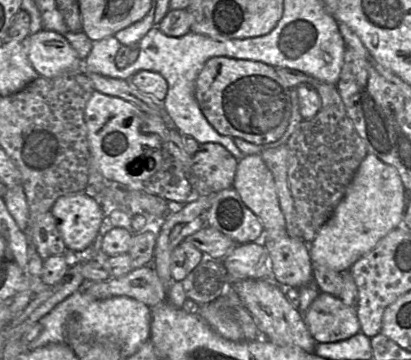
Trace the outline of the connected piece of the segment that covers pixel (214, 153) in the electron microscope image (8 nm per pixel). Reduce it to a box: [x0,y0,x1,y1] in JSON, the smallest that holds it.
[188,143,238,195]

